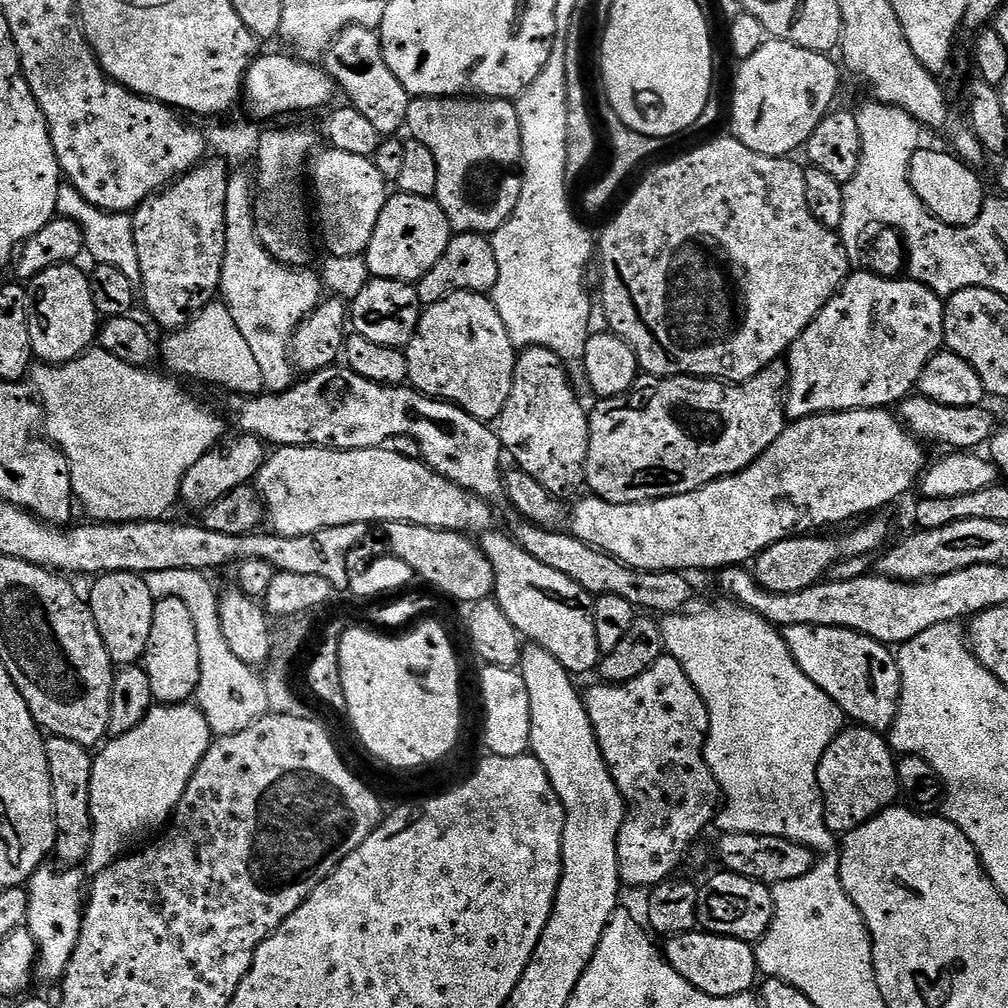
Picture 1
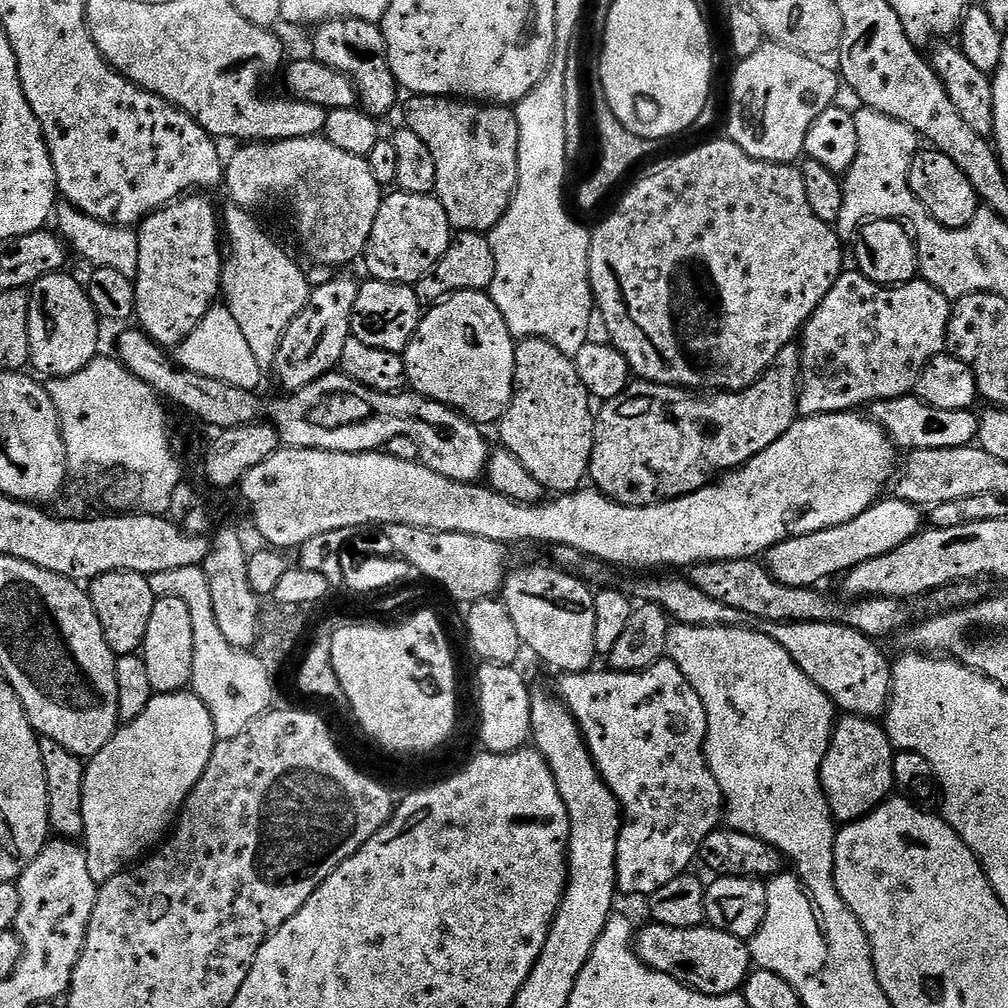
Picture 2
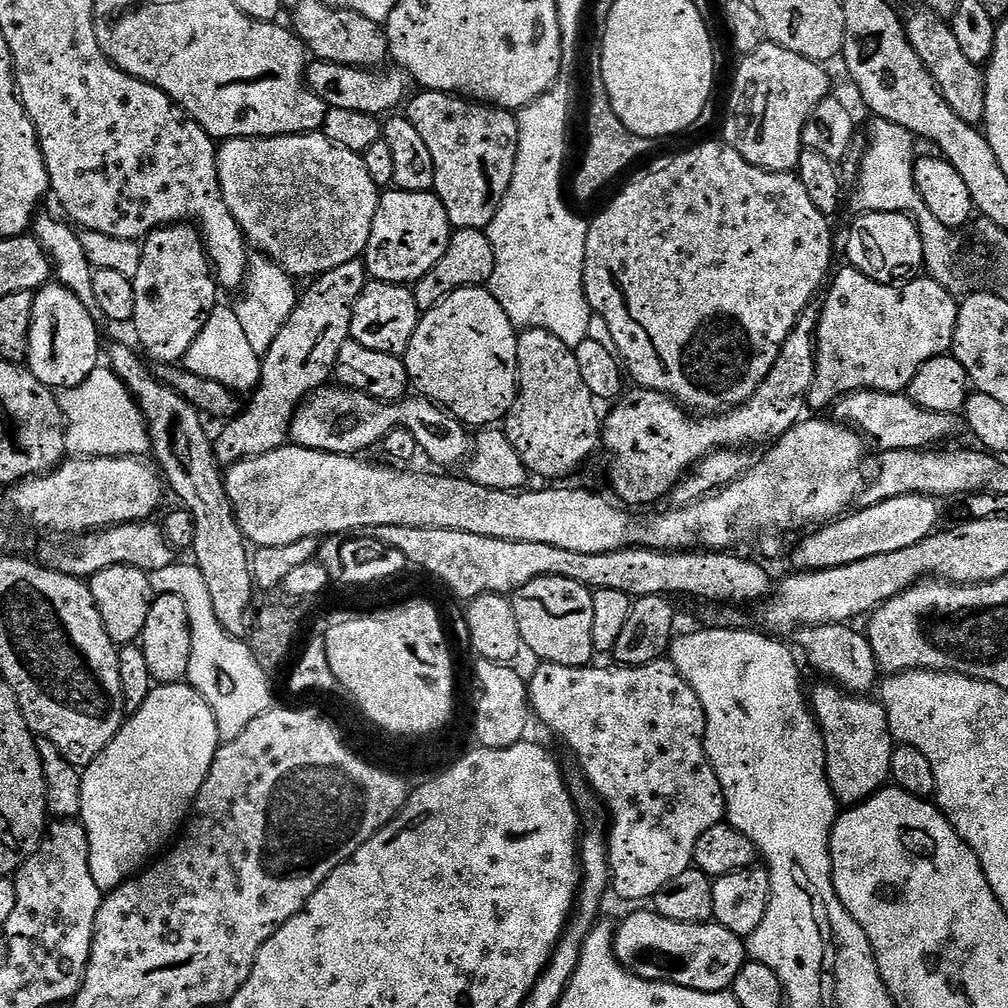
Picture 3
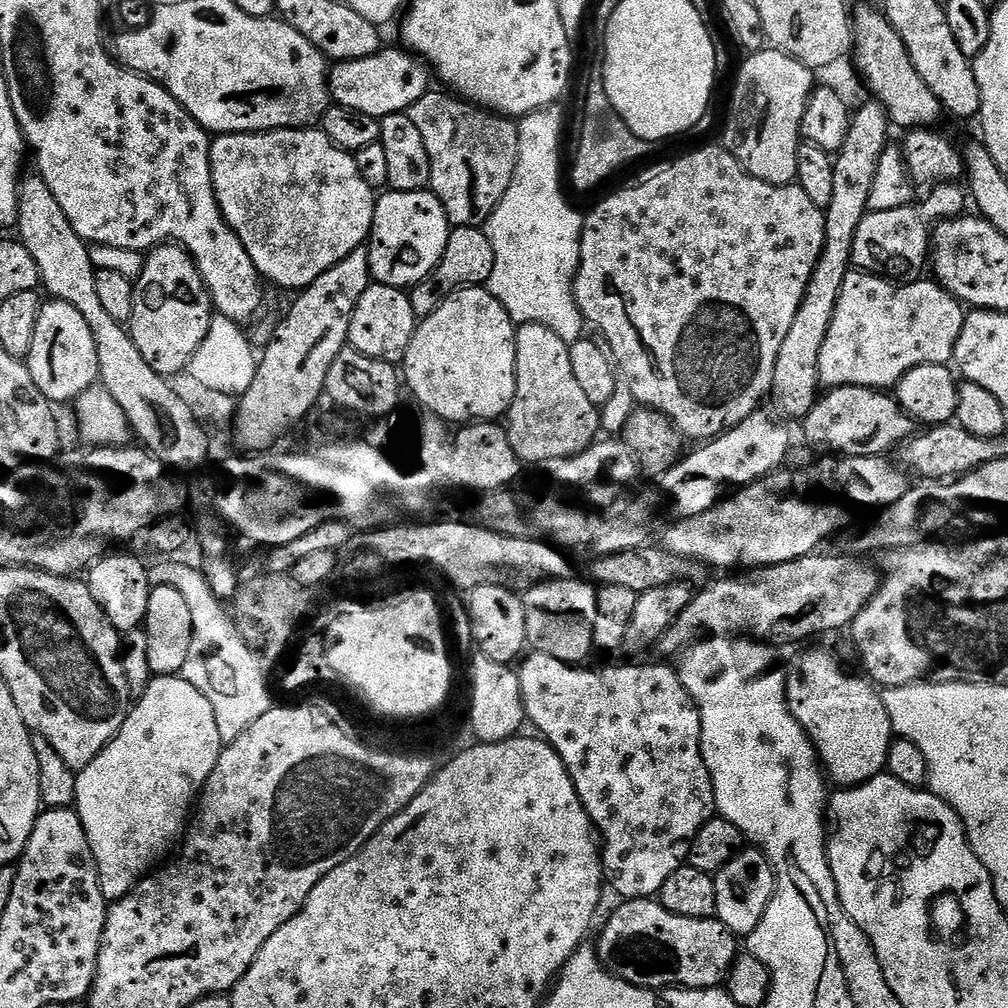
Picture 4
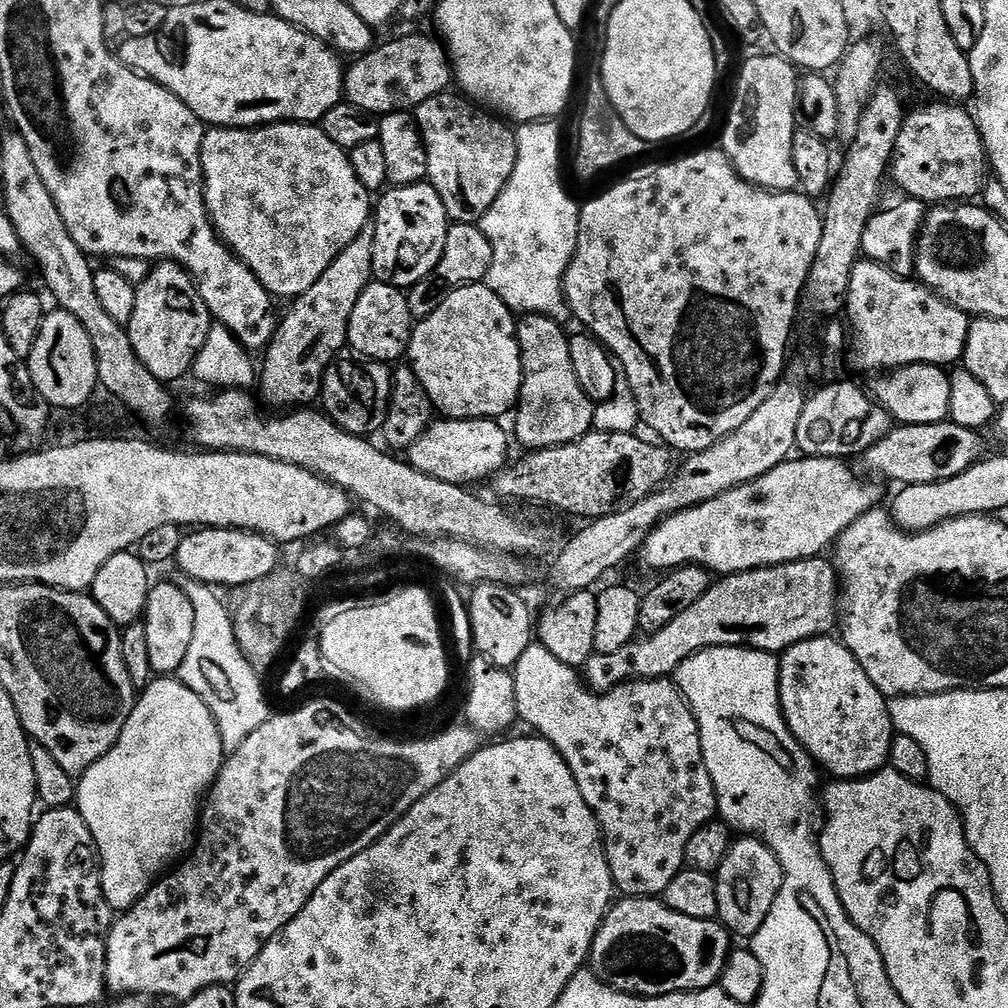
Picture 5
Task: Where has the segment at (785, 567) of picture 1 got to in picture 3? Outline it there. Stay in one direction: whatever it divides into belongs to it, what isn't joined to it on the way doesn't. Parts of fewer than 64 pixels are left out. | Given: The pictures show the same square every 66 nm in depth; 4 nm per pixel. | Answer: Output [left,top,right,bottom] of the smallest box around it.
[792,494,940,572]

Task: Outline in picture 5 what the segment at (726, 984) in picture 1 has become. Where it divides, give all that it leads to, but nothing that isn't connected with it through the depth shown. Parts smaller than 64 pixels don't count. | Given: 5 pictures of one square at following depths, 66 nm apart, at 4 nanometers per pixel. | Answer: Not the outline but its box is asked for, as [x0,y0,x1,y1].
[590,898,734,996]

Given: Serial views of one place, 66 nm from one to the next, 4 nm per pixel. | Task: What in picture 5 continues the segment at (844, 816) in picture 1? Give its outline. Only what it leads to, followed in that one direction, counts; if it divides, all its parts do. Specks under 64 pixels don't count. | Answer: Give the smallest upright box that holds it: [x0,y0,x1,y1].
[779,635,894,780]

